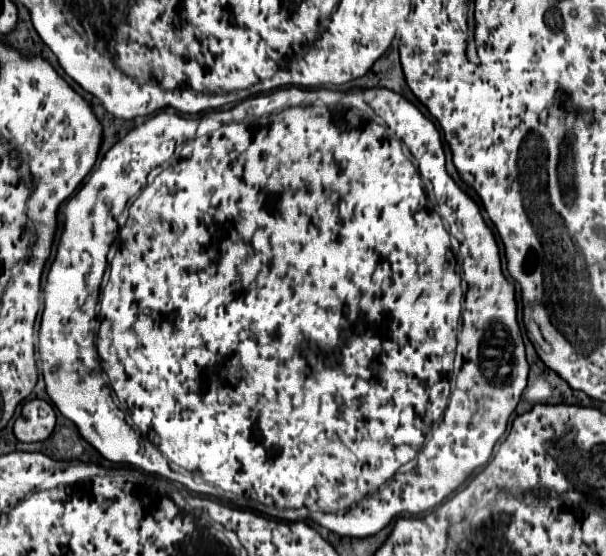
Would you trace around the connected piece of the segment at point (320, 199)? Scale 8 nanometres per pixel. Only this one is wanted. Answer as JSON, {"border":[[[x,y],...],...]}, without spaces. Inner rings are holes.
{"border":[[[291,86],[247,99],[227,111],[213,111],[211,119],[219,121],[221,127],[203,137],[195,137],[199,125],[197,119],[187,119],[177,113],[159,113],[151,117],[147,123],[129,131],[119,143],[115,143],[109,149],[97,171],[89,175],[83,187],[65,205],[63,235],[59,239],[57,255],[45,283],[45,309],[39,329],[39,355],[41,355],[43,379],[53,405],[61,411],[61,415],[65,415],[69,421],[73,421],[79,427],[83,439],[89,441],[107,461],[139,467],[145,473],[177,481],[185,485],[189,491],[213,495],[223,503],[233,503],[241,507],[251,507],[253,503],[273,505],[273,509],[259,509],[259,511],[277,519],[291,519],[291,521],[308,517],[311,521],[321,521],[319,524],[322,527],[341,536],[364,538],[375,535],[377,531],[387,527],[401,513],[419,515],[437,507],[477,467],[483,467],[489,461],[493,447],[503,437],[507,421],[515,411],[521,393],[527,385],[529,365],[525,359],[525,345],[517,323],[515,289],[501,271],[497,241],[493,237],[493,231],[485,225],[477,203],[467,193],[463,193],[445,171],[443,143],[433,121],[425,119],[425,115],[413,103],[409,103],[405,97],[389,89],[363,89],[363,99],[369,99],[367,101],[369,107],[375,111],[375,115],[381,115],[387,127],[373,123],[359,109],[337,111],[333,105],[339,99],[341,99],[339,91],[337,93],[331,89],[305,91],[300,87]],[[401,145],[409,149],[411,159],[403,155]],[[165,161],[169,161],[169,167],[161,171],[147,185],[151,169],[161,167]],[[129,201],[131,201],[129,219],[127,225],[119,231],[117,217],[127,207]],[[118,232],[121,239],[119,239],[119,249],[109,267],[109,281],[103,289],[101,325],[97,331],[97,349],[95,349],[95,305],[99,299],[101,279],[107,269],[107,253]],[[459,313],[461,313],[459,349],[463,357],[463,369],[457,377],[455,391],[451,393],[449,399],[449,377],[453,371],[453,357],[457,347]],[[109,385],[115,389],[115,397],[119,399],[121,409],[129,411],[135,429],[127,427],[123,411],[115,403],[113,389],[109,389]],[[415,457],[417,465],[401,471],[401,467],[413,461]]]}

